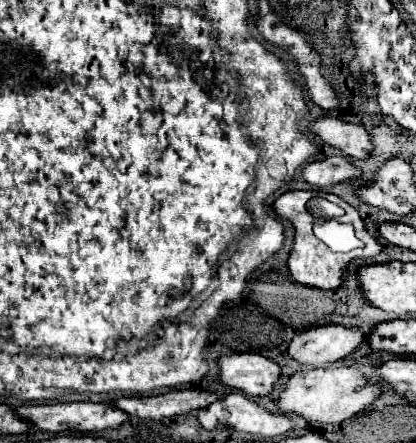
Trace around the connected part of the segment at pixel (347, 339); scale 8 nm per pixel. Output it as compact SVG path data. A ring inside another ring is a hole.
M342 325L310 327L290 341L286 353L290 359L302 365L326 367L328 363L352 353L364 341L364 335L366 331L362 329L346 329Z

